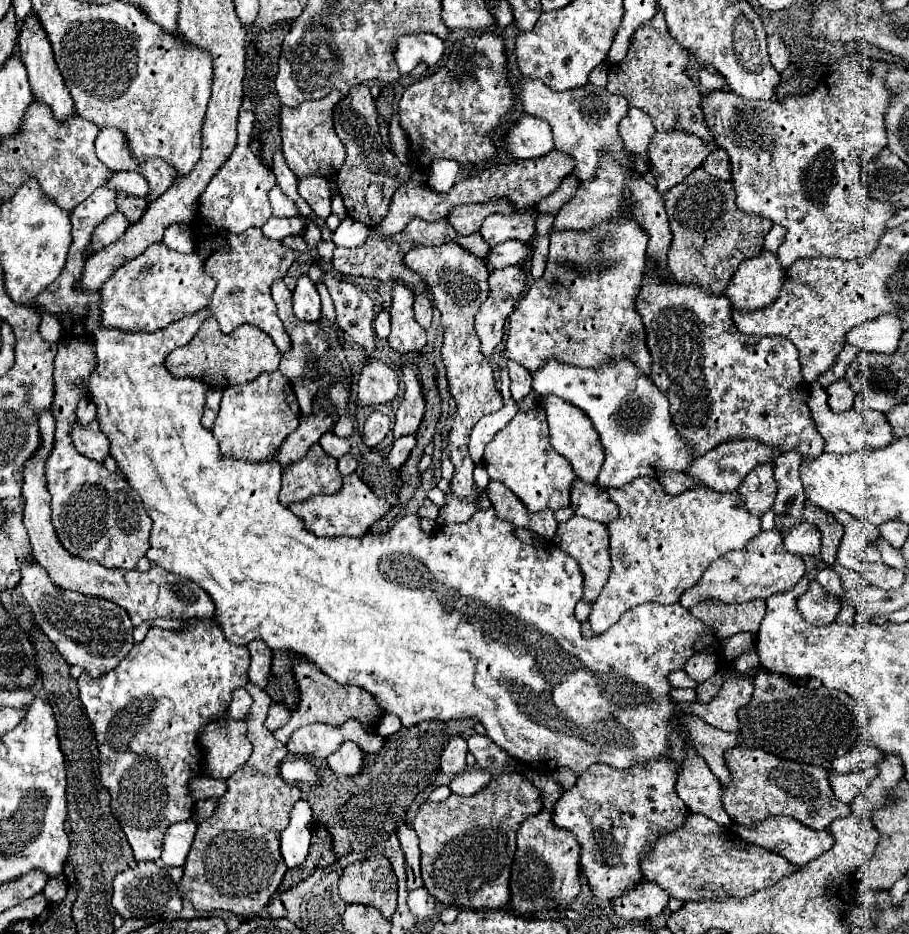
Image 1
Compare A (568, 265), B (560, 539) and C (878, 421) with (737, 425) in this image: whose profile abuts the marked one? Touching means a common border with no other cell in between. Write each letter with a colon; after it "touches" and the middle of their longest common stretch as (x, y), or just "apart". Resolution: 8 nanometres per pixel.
A: touches (643, 321)
B: apart
C: touches (814, 420)

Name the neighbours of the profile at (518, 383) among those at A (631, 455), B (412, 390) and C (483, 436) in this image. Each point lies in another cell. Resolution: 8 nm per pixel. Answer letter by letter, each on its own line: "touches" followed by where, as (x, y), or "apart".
A: touches (531, 381)
B: apart
C: touches (510, 384)

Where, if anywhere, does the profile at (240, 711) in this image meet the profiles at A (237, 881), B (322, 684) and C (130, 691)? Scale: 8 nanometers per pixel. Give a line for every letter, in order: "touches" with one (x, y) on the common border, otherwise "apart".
A: touches (251, 703)
B: apart
C: touches (229, 704)

